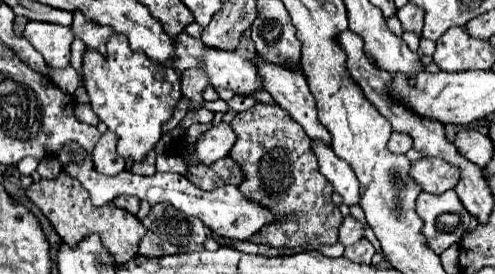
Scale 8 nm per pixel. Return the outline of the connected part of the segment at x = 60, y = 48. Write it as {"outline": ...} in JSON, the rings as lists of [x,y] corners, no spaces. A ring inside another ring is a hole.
{"outline":[[[30,20],[24,28],[24,38],[42,54],[48,66],[54,68],[70,66],[72,30],[68,26]]]}

